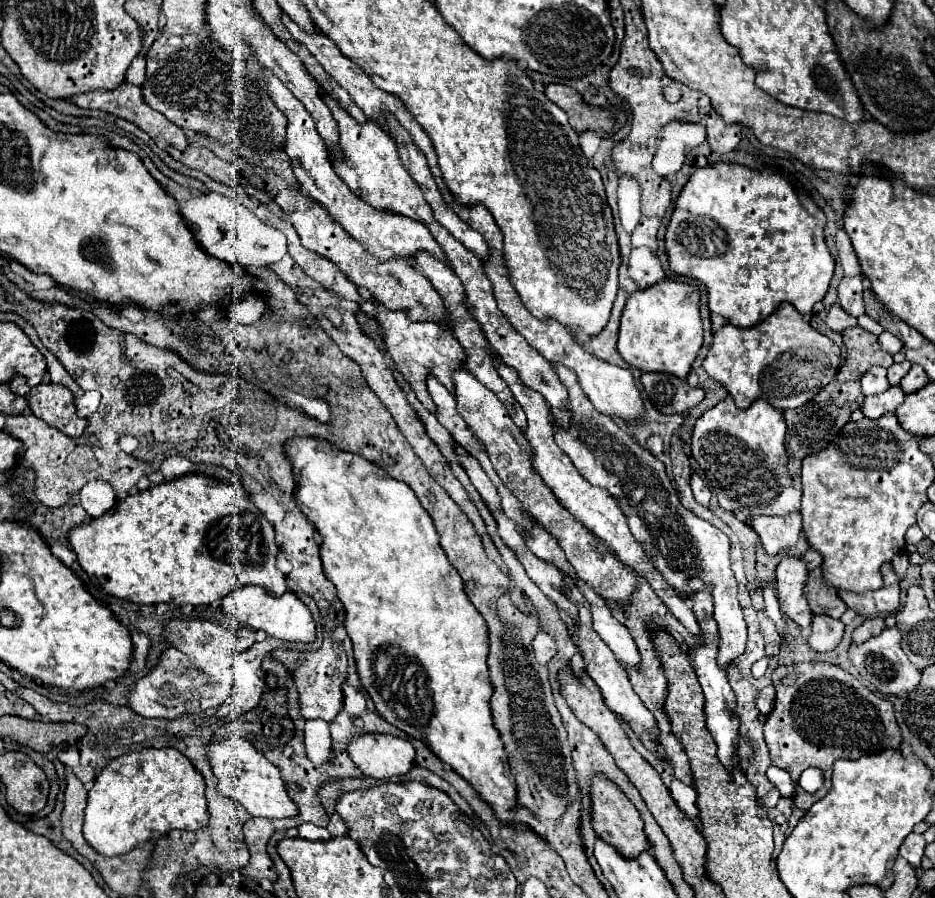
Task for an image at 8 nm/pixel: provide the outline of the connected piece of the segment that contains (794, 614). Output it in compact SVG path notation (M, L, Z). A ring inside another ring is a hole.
M784 557L776 567L776 591L780 599L782 613L806 629L812 623L812 613L808 611L808 603L802 595L804 583L808 577L808 569L798 557Z

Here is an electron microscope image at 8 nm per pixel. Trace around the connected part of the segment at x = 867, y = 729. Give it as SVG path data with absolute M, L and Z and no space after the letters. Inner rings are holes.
M808 661L780 665L772 673L776 689L774 709L764 725L764 739L770 749L770 759L780 769L788 771L796 783L794 805L800 811L808 811L818 799L822 799L832 785L832 763L836 759L860 759L864 755L876 755L884 749L898 749L902 743L900 727L894 719L894 707L888 699L874 695L854 675L838 665ZM796 673L798 681L792 687L782 685L782 675ZM808 767L818 767L824 773L826 783L816 793L806 793L800 785L800 773Z

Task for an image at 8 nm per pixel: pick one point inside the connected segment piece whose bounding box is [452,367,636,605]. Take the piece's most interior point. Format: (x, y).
(486, 417)

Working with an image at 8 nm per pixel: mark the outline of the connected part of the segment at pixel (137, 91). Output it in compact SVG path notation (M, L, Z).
M120 83L116 89L96 89L96 91L88 91L88 93L80 93L80 95L72 95L70 101L78 107L84 107L84 109L102 109L102 111L108 111L116 117L122 117L122 119L128 119L132 123L136 123L140 129L144 129L154 141L158 147L166 147L166 145L174 145L176 149L184 151L184 147L188 147L188 137L184 135L184 131L180 131L178 125L170 123L164 115L160 115L158 111L152 111L152 107L148 107L148 103L144 101L144 95L142 95L142 89L136 87L136 85L130 85L130 83Z

